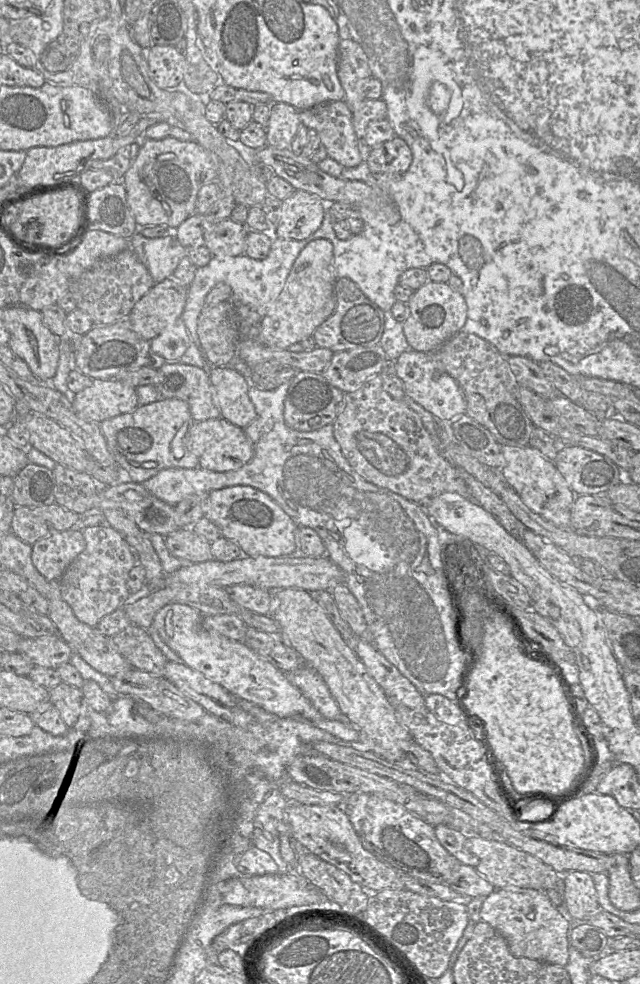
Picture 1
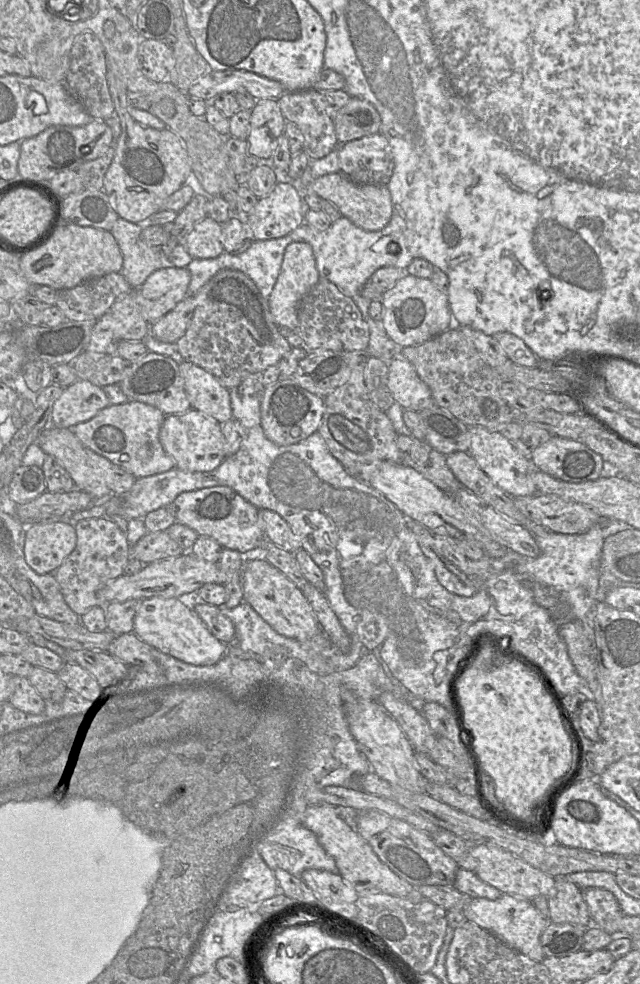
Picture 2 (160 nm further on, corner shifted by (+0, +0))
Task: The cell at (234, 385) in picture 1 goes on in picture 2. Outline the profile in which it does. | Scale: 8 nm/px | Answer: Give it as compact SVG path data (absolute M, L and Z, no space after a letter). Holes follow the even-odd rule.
M180 361L185 390L192 409L203 412L219 423L233 419L230 390L202 367Z

